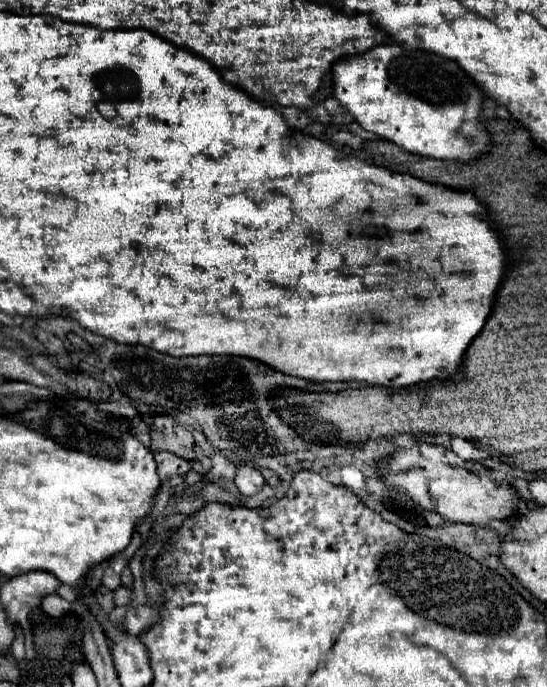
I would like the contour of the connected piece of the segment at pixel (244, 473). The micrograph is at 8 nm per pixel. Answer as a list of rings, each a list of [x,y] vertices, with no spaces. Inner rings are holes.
[[[240,465],[240,467],[236,469],[236,479],[234,479],[234,483],[236,483],[236,487],[238,487],[238,491],[240,491],[242,495],[250,497],[250,495],[256,495],[258,491],[262,491],[262,487],[264,487],[266,481],[264,481],[262,473],[260,473],[256,467]]]

